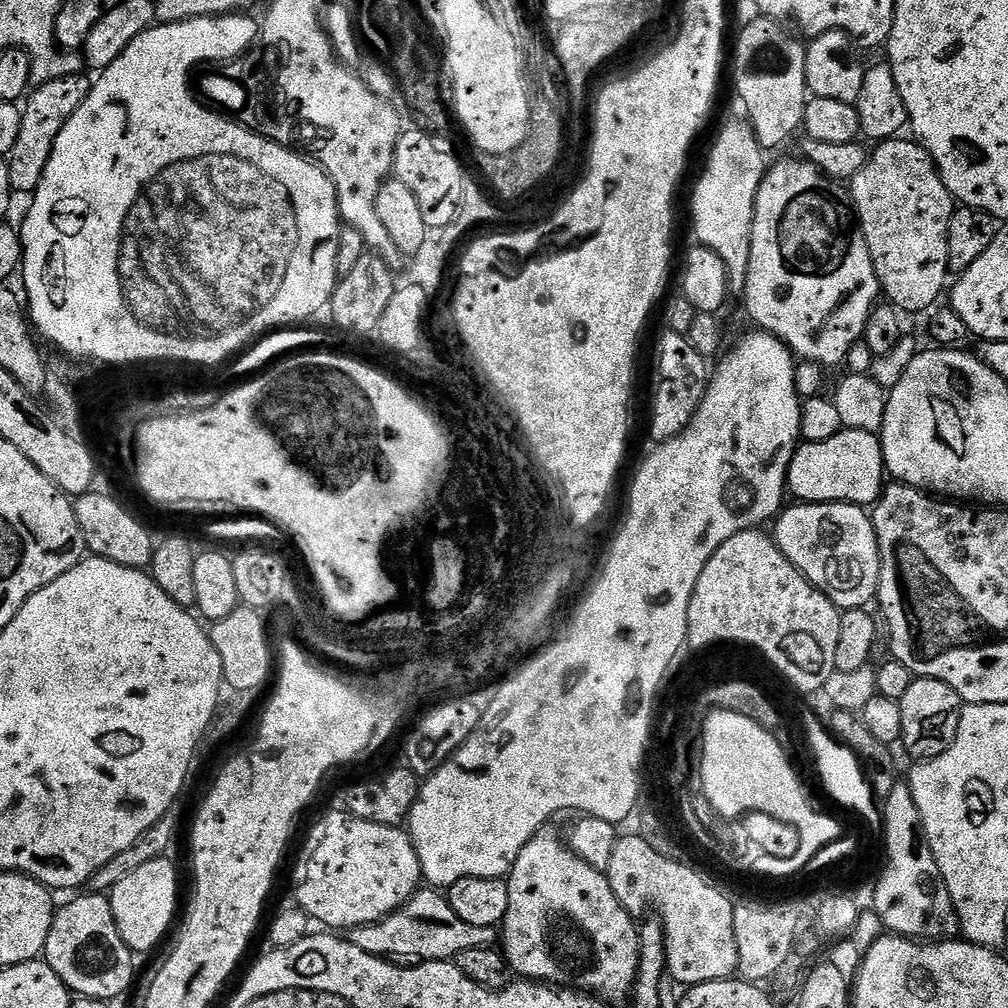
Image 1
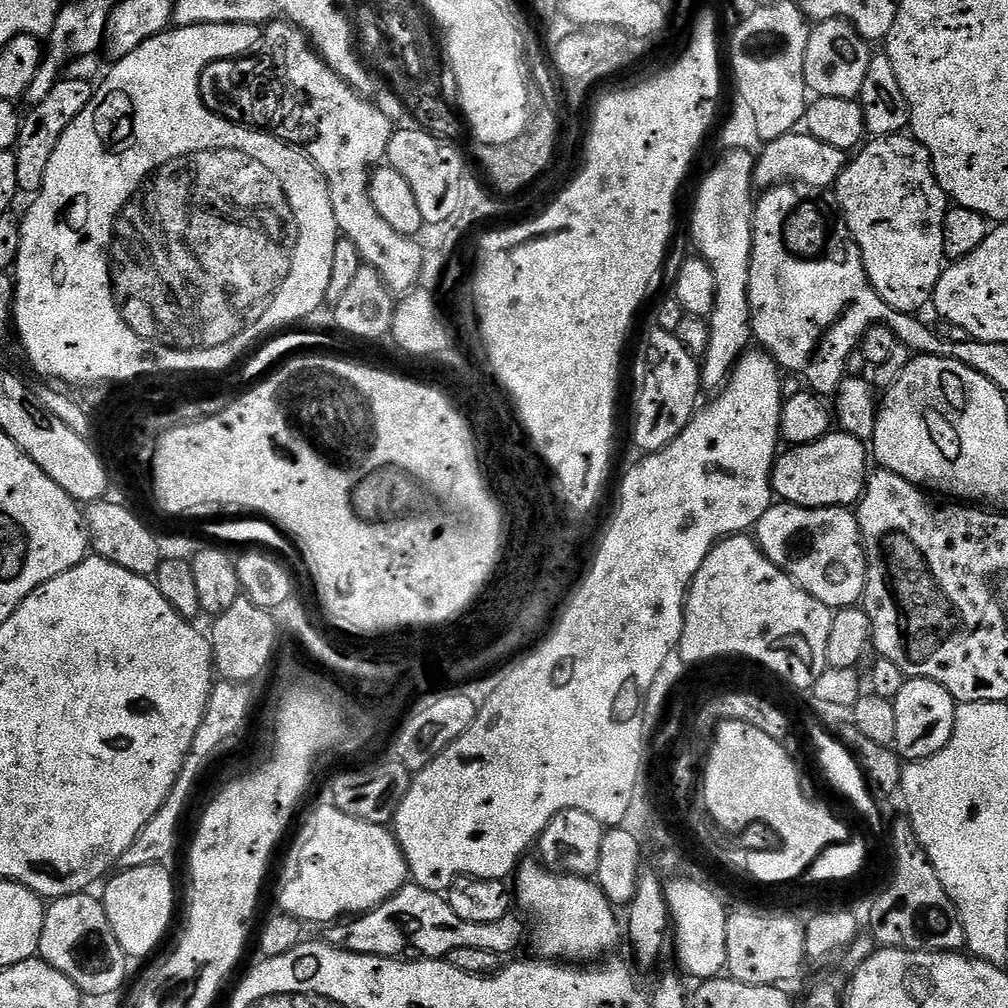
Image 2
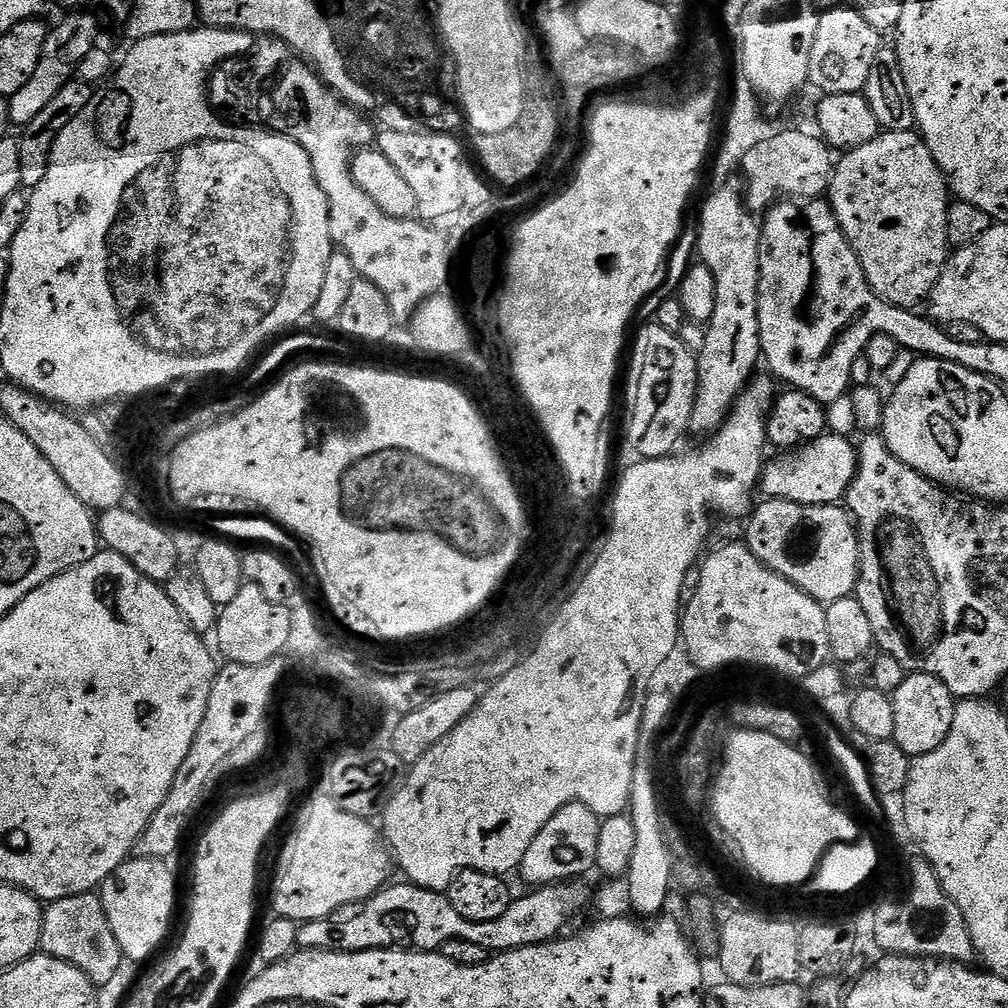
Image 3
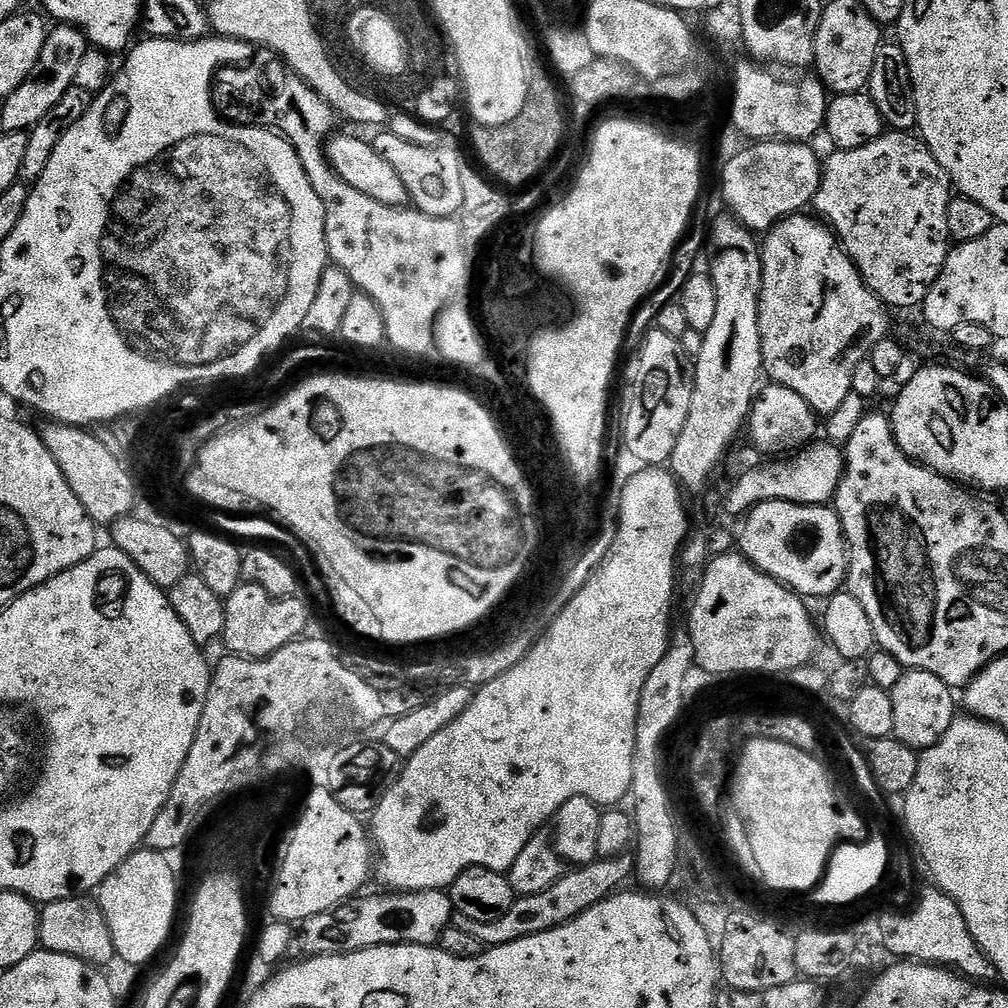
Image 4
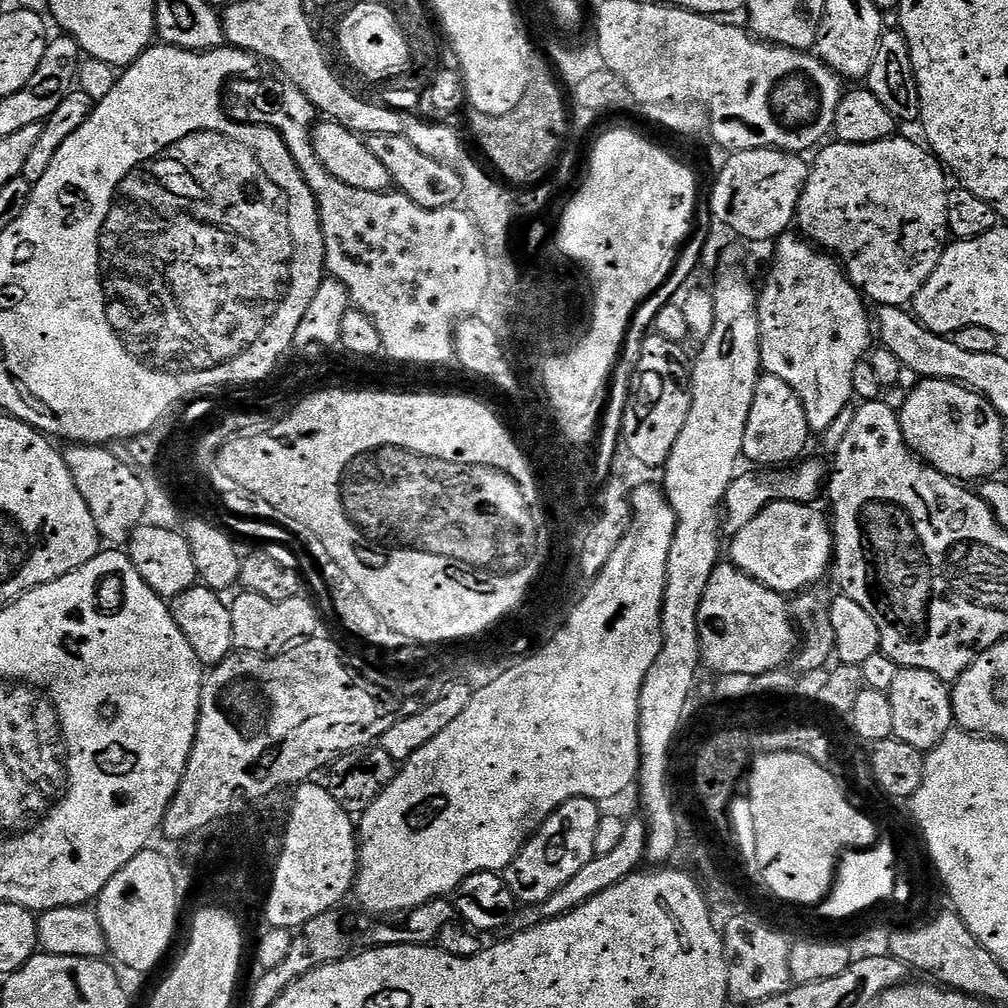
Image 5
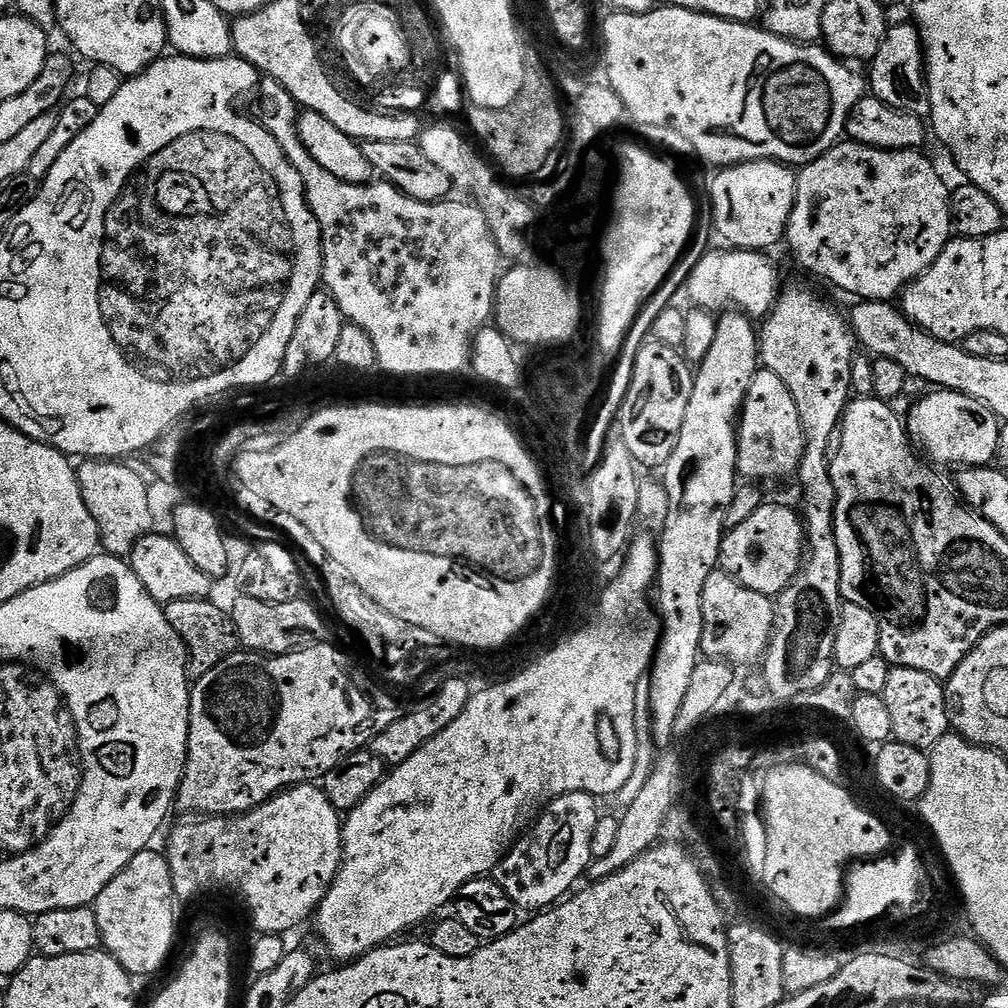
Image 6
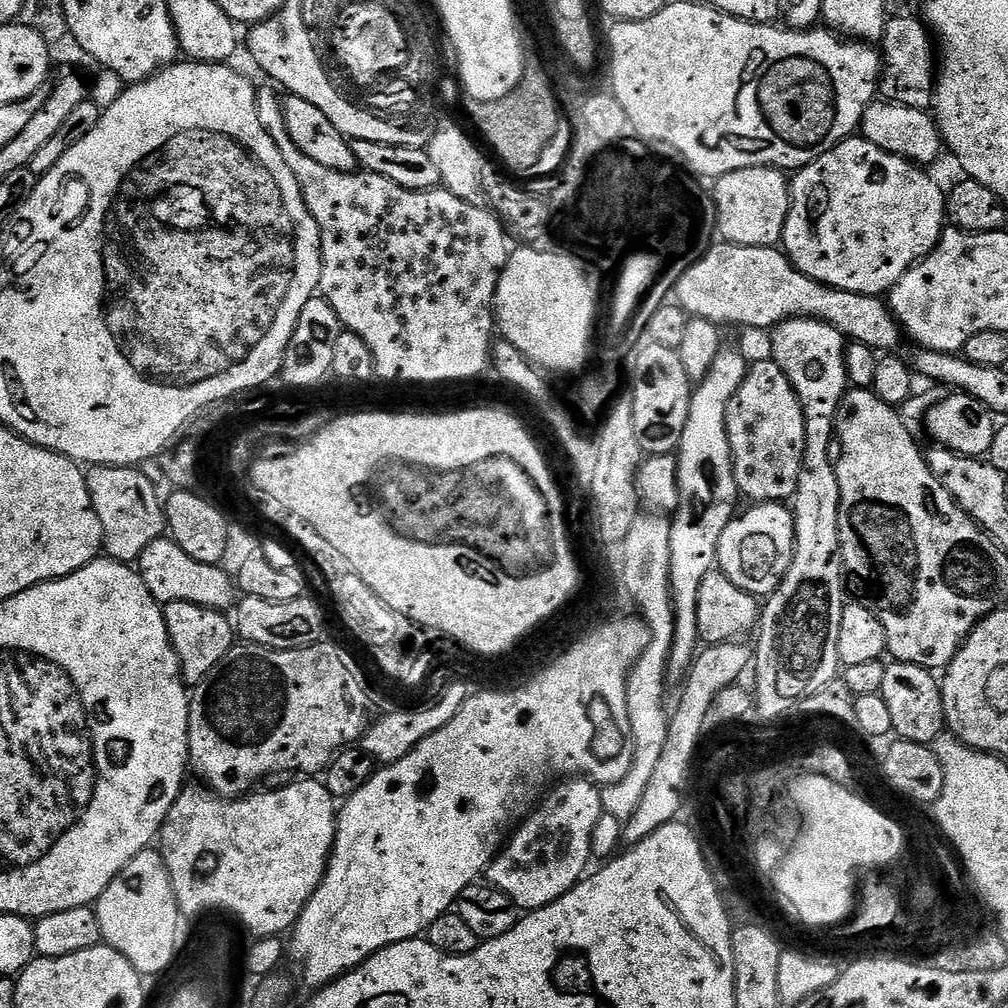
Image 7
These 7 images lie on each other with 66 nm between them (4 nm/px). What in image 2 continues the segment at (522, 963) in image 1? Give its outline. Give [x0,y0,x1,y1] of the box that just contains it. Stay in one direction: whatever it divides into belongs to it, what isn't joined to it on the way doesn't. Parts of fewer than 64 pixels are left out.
[514,858,622,966]

